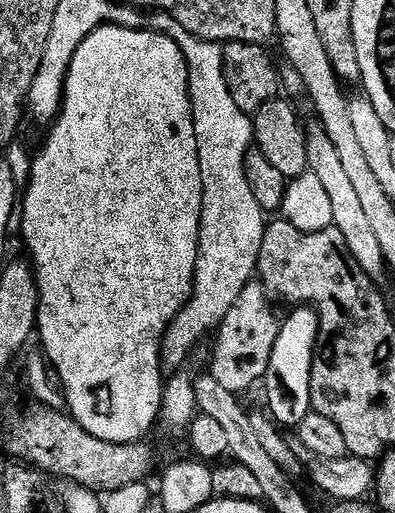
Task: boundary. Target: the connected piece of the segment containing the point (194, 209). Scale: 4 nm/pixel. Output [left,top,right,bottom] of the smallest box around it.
[19,23,203,443]

